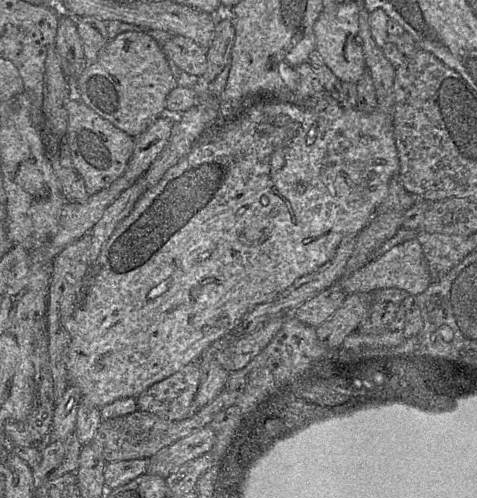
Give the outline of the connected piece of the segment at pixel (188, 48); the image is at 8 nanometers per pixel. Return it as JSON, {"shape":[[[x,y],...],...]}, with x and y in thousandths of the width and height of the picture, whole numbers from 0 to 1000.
{"shape":[[[361,70],[338,98],[354,124],[396,151],[419,155],[432,141],[432,100],[396,76]]]}

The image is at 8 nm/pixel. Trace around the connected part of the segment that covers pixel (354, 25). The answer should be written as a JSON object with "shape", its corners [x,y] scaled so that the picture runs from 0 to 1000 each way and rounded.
{"shape":[[[723,4],[677,14],[658,46],[660,100],[679,129],[715,165],[748,167],[765,143],[761,98],[753,74],[755,6]]]}

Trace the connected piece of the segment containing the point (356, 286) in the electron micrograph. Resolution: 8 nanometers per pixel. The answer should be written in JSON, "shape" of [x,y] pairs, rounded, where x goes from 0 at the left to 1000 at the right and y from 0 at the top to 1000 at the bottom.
{"shape":[[[862,480],[826,494],[736,552],[717,556],[704,568],[727,592],[826,576],[872,594],[897,578],[904,570],[904,556],[878,484]]]}

